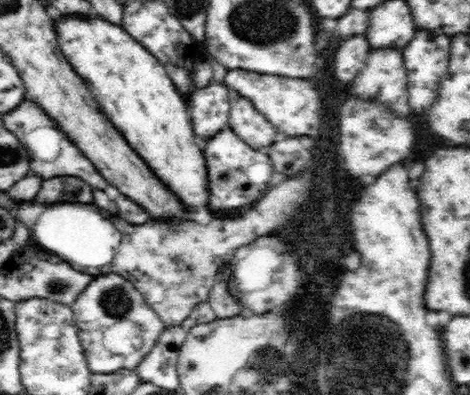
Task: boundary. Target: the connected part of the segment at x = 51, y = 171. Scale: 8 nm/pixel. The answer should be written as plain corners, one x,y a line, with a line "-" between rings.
72,145
64,149
62,155
52,163
32,163
31,174
39,175
44,180
68,175
81,179
98,190
106,189
109,185
93,163

